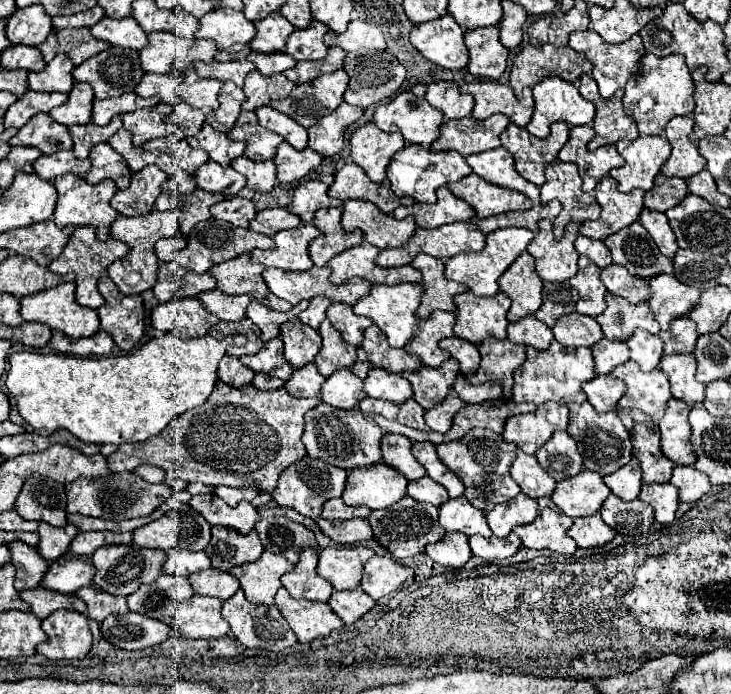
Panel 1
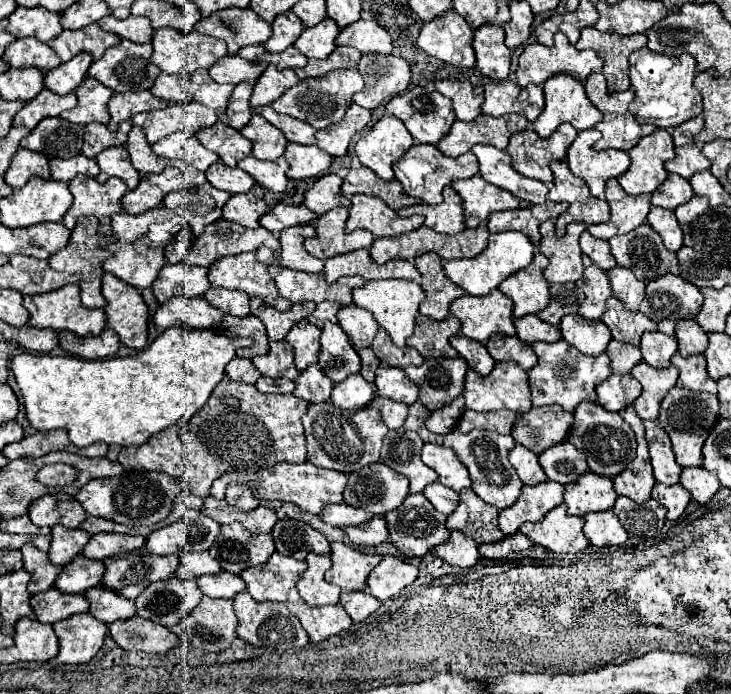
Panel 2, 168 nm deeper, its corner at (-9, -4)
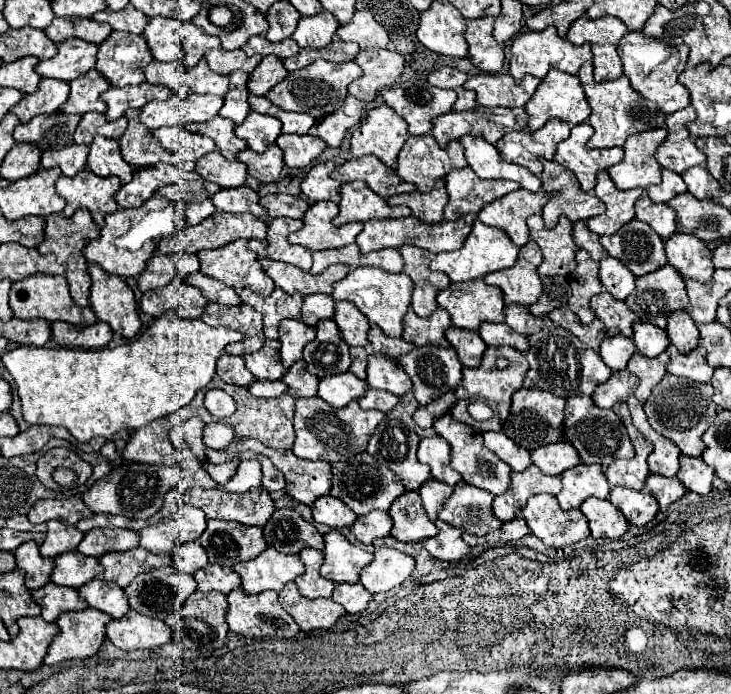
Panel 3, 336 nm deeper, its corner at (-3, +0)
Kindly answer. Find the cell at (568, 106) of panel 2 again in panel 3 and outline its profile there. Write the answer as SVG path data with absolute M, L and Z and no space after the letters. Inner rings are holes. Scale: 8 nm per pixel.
M550 69L536 93L526 103L530 115L528 129L536 131L550 119L562 119L570 125L580 125L590 117L590 105L576 75Z

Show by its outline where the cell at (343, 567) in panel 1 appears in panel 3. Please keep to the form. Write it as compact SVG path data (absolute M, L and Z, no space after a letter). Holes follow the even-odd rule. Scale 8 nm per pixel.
M330 531L324 535L324 563L322 577L334 583L358 583L362 567L372 561L372 553L352 545L342 533Z

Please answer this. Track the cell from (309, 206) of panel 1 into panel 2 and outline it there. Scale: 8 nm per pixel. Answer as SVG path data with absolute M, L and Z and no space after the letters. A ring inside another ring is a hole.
M338 175L320 177L304 193L304 205L316 215L324 215L326 211L330 211L330 209L334 209L338 205L350 207L350 199L340 193L340 185L342 185L342 179Z

